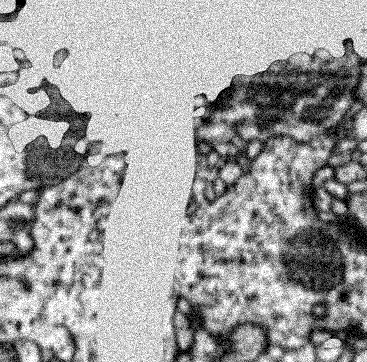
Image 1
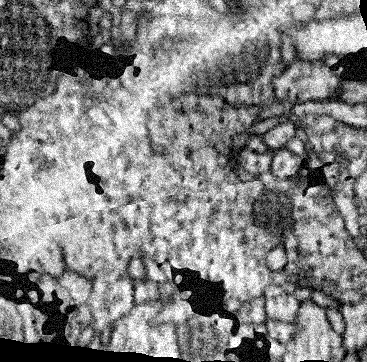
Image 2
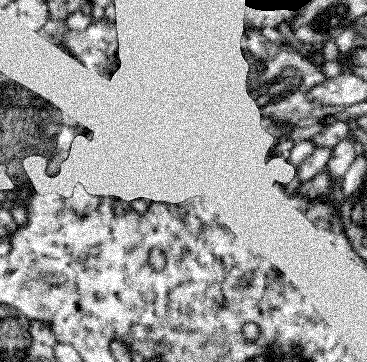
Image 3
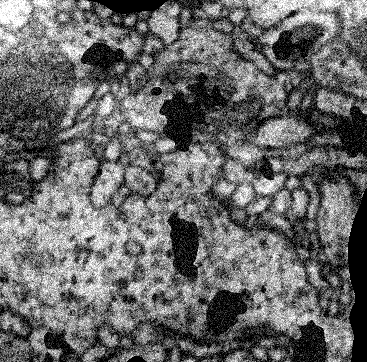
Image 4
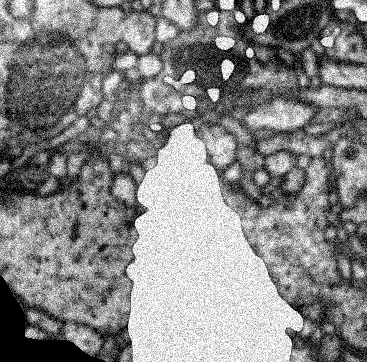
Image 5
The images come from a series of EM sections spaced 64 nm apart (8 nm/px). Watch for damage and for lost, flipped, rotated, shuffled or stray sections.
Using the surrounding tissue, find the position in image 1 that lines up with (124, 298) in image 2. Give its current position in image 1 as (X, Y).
(172, 353)

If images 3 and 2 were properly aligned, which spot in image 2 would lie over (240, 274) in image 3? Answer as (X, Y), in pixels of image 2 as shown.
(268, 205)

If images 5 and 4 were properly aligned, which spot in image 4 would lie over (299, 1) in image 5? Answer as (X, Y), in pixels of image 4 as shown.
(291, 24)

